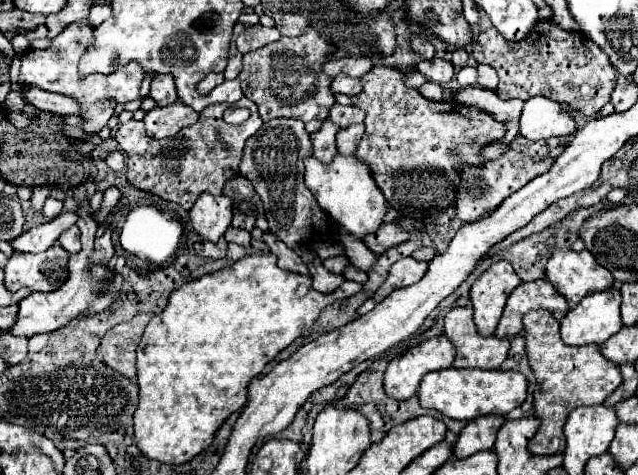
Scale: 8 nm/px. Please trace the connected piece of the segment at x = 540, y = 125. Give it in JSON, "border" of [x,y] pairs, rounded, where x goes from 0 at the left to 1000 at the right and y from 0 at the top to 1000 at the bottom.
{"border":[[[831,204],[815,246],[815,284],[843,297],[859,288],[887,288],[903,276],[903,251],[878,217],[859,204]]]}

